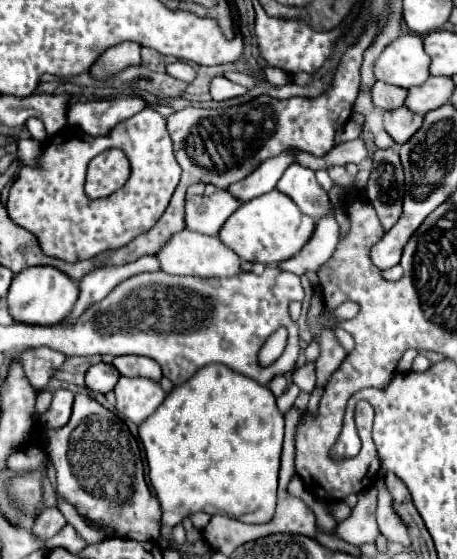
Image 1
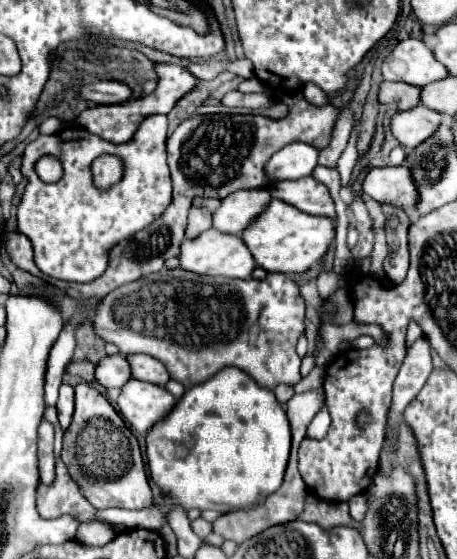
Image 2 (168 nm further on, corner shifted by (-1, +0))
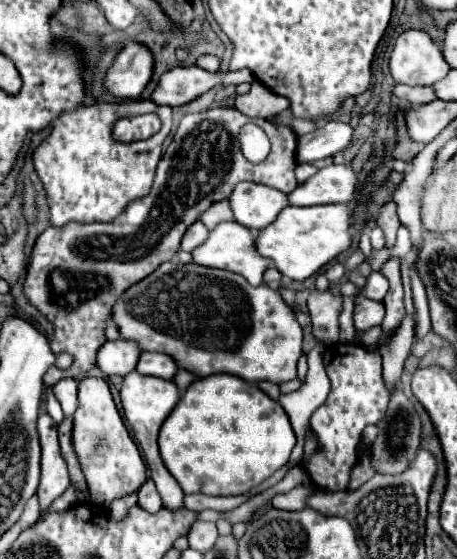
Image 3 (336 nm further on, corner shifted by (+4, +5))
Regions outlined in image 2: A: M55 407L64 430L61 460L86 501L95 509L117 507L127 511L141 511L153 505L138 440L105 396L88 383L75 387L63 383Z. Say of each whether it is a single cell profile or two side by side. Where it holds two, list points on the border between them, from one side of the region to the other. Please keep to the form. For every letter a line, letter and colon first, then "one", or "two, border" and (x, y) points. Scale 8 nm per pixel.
A: two, border (75, 387), (74, 411), (71, 422), (64, 431)

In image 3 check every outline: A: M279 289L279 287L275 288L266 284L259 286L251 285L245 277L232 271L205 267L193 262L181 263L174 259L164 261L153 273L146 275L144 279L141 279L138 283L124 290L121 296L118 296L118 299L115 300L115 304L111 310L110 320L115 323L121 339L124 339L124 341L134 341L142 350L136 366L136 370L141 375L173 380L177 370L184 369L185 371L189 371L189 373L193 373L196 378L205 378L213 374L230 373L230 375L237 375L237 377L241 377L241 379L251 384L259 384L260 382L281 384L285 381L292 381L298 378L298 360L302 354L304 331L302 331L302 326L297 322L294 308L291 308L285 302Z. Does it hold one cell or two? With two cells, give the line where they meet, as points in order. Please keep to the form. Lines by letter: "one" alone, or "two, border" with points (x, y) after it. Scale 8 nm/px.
A: two, border (142, 351), (162, 352), (170, 357), (179, 369)

